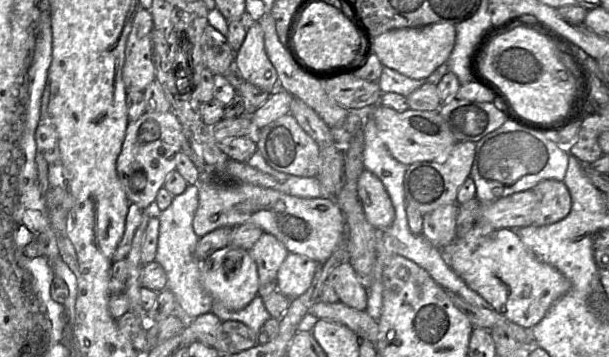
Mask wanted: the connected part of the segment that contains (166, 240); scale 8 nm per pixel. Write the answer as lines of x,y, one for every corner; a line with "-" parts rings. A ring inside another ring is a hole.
188,185
187,189
182,194
173,197
172,203
170,204
170,206
168,208
166,208
165,210
163,210
161,212
155,212
155,213
158,213
158,218
159,218
159,236
158,236
158,244
157,244
157,251
156,251
155,260
156,260
156,262
158,262
163,267
163,269
166,272
167,288
169,288
172,291
172,293
174,294
174,296
176,298
178,311
180,313
182,313
183,316
185,316
187,319
195,319
196,317
211,311
213,314
215,314
223,322
225,322
225,321
238,321
238,322
245,324
257,335
257,339
258,339
258,333
262,329
263,324
268,319
271,318
270,314
268,313
268,311
266,310
266,308
264,306
263,299
260,296
256,296
244,309
239,310
239,311
232,311
232,310
229,310
226,307
224,307
221,303
214,302
212,297
210,296
210,294
204,289
204,287
201,283
201,262
198,261
195,258
195,255
194,255
195,248
196,248
197,242
199,240
199,237
195,234
195,232
193,230
193,225
192,225
197,207
198,207
198,185

